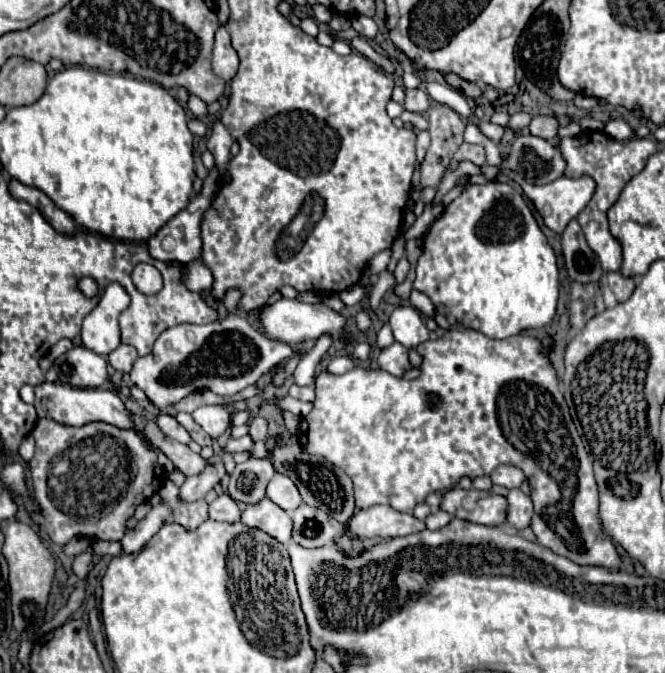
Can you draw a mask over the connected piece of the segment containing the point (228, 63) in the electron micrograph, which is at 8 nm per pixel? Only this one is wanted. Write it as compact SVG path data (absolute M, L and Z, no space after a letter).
M224 26L218 28L214 48L212 48L212 70L224 80L232 80L238 68L238 54L230 44L230 34Z

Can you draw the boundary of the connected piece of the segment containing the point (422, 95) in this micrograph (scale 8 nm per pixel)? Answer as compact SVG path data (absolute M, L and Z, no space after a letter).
M414 88L414 90L406 90L406 110L410 112L424 112L430 108L430 98L422 88Z

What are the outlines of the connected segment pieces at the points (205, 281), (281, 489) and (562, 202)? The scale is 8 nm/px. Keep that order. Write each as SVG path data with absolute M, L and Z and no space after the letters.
M194 260L194 262L192 262L192 264L188 264L186 268L188 268L188 272L184 274L184 278L186 278L188 288L192 288L194 292L202 292L202 290L204 290L204 292L208 292L208 290L212 288L214 278L212 278L210 268L208 268L204 262Z
M276 472L274 478L270 480L266 496L274 504L278 504L280 508L284 508L286 512L292 512L294 508L298 508L302 504L302 498L300 498L300 492L298 492L296 484L288 476L284 476L280 472Z
M502 170L502 172L514 178L524 188L526 196L534 202L536 210L540 212L544 224L558 234L566 228L568 220L576 218L578 212L588 204L596 188L596 182L586 174L578 178L560 176L550 184L536 186L536 184L524 182L524 178L520 178L514 172L508 172L508 170Z

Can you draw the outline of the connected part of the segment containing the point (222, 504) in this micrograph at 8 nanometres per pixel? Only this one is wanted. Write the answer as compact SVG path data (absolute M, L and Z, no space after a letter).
M220 494L210 504L210 518L220 522L236 522L240 520L240 506L230 498L230 494Z

